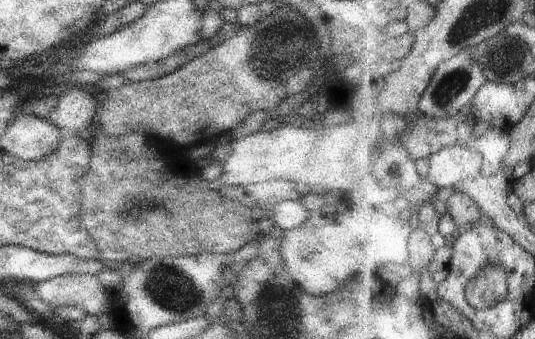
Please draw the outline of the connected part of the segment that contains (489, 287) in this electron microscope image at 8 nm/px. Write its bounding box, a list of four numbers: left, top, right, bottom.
[466,262,510,309]

